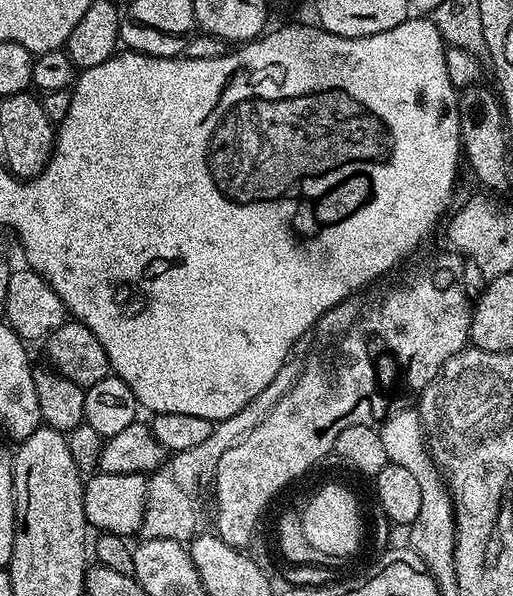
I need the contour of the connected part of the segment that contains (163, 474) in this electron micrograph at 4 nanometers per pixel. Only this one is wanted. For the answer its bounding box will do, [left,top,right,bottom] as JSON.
[139,364,297,543]

